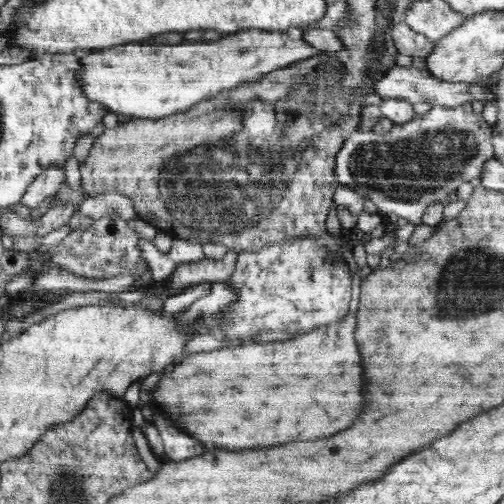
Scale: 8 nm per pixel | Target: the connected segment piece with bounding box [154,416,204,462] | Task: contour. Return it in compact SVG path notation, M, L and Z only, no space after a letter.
M156 416L154 424L164 438L167 461L180 462L204 454L204 444L200 444L200 440L190 440L190 436L180 432L180 428L176 428L176 424L168 420L168 416Z

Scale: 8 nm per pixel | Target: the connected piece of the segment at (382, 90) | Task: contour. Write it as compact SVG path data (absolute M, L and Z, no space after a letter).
M394 65L382 80L376 80L376 84L371 86L372 93L380 96L381 99L390 98L403 99L406 102L415 105L426 102L432 106L438 105L444 108L458 108L464 104L473 104L474 101L480 101L486 106L492 101L498 101L496 92L491 93L488 86L479 86L476 83L450 83L440 80L440 78L430 75L424 68L419 66L400 67Z

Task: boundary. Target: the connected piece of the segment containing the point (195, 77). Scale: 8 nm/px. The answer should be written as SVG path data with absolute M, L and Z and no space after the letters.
M250 28L206 43L116 45L80 53L78 59L83 65L80 81L84 81L84 97L104 105L115 115L157 120L184 113L200 101L244 83L255 83L270 72L316 56L318 52L304 39L293 40L286 32Z

